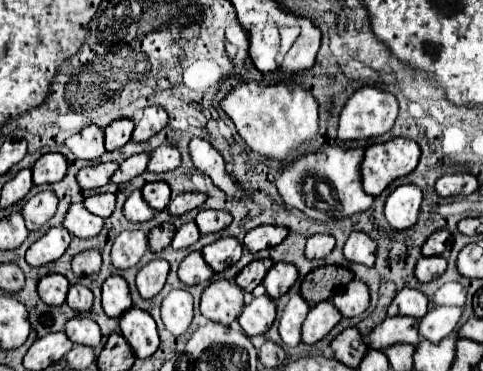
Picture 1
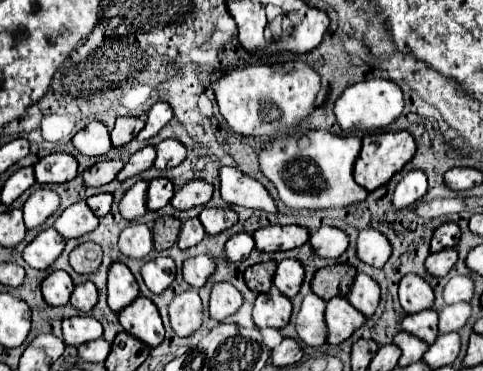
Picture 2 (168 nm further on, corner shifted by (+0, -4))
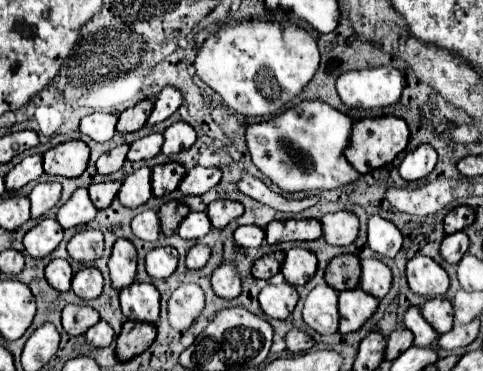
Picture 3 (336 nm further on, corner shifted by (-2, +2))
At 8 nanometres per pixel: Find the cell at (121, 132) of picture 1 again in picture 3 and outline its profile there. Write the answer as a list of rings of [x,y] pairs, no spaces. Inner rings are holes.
[[[142,100],[142,102],[138,102],[136,106],[124,110],[124,112],[120,114],[120,118],[118,118],[118,126],[116,126],[118,132],[126,134],[126,132],[136,132],[136,130],[140,130],[140,128],[146,124],[150,112],[152,112],[152,102],[150,102],[150,100]]]

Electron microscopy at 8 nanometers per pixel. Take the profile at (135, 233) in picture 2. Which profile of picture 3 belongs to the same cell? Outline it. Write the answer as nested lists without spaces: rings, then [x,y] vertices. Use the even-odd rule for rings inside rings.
[[[154,210],[140,212],[140,214],[132,220],[132,232],[134,232],[140,240],[156,242],[158,236],[160,236],[160,220],[158,220],[158,214],[156,214]]]

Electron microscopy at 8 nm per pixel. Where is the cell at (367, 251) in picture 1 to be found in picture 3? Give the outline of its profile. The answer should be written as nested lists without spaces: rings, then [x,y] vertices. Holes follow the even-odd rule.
[[[372,216],[368,220],[368,246],[388,258],[394,258],[402,248],[402,232],[380,216]]]

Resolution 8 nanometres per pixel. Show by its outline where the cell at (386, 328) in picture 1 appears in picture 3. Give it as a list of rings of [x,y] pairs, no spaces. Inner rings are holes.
[[[434,296],[434,298],[428,298],[428,302],[422,306],[422,316],[438,334],[444,334],[452,328],[454,310],[444,296]]]

